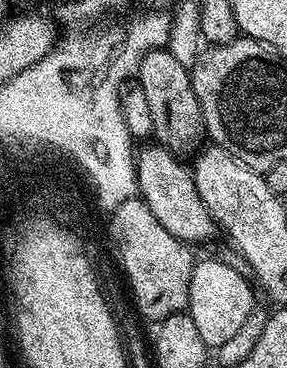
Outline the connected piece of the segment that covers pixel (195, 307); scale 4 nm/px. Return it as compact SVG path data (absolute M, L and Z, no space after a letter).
M225 259L202 260L195 263L192 278L188 286L188 315L196 322L200 338L204 338L207 349L217 350L230 341L244 326L248 314L256 311L254 292L250 289L251 281L241 276Z

